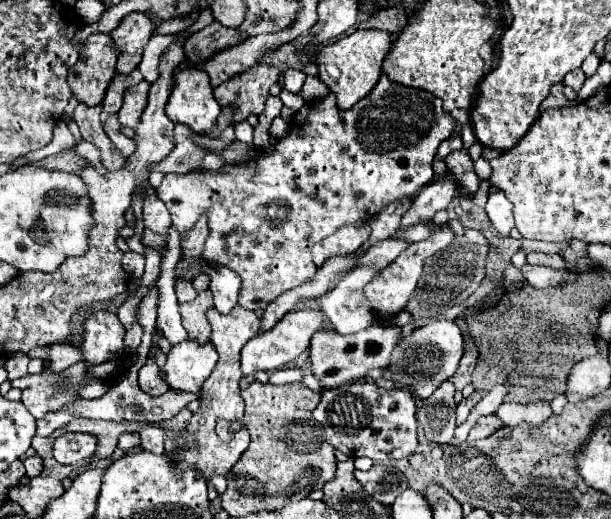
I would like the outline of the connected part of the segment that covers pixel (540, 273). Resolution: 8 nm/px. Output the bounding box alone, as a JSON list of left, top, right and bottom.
[520,263,568,289]

